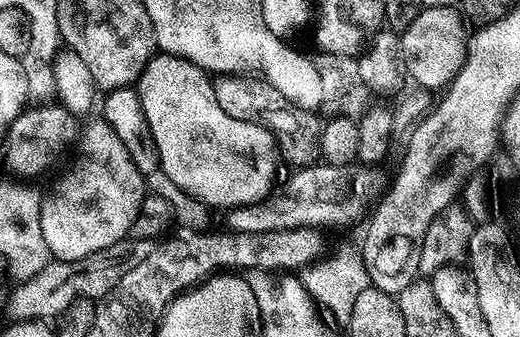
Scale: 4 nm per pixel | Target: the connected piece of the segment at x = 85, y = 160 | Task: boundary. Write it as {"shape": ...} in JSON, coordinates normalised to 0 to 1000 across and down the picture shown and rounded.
{"shape":[[[200,353],[171,359],[154,374],[152,404],[144,421],[148,469],[140,493],[102,549],[102,564],[79,588],[79,682],[83,709],[94,736],[96,766],[112,774],[156,777],[163,760],[194,745],[217,721],[250,700],[260,638],[267,638],[267,614],[281,585],[281,516],[252,484],[252,460],[244,460],[244,436],[229,415],[229,401],[213,389]]]}

